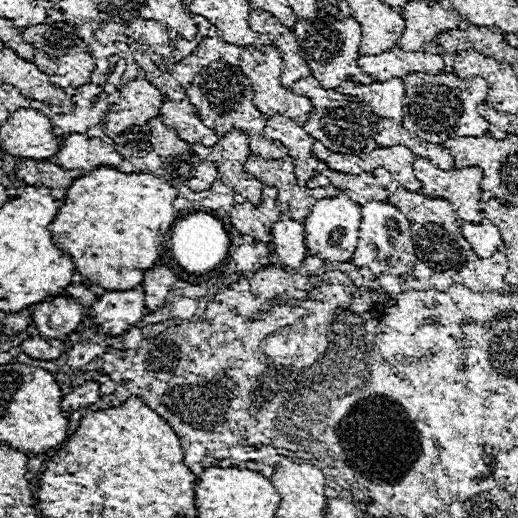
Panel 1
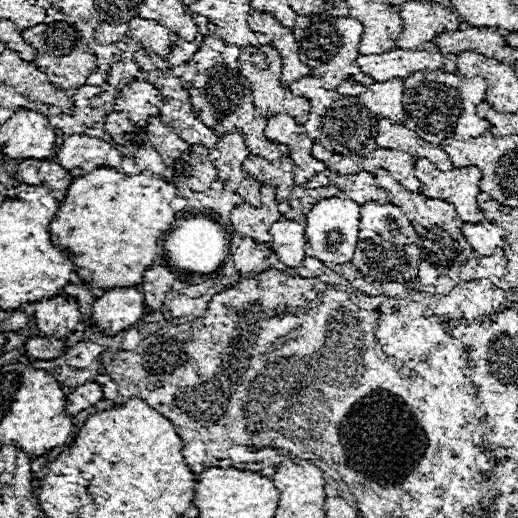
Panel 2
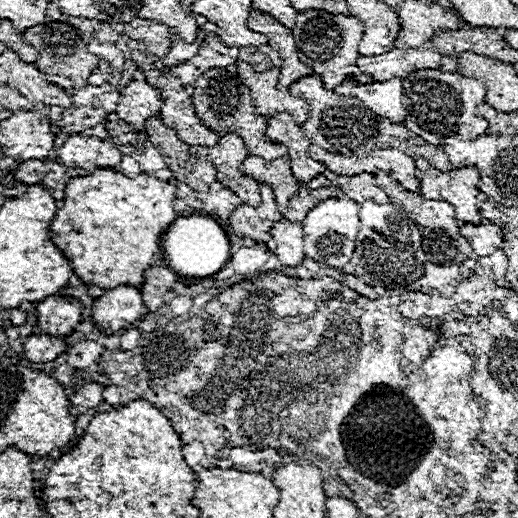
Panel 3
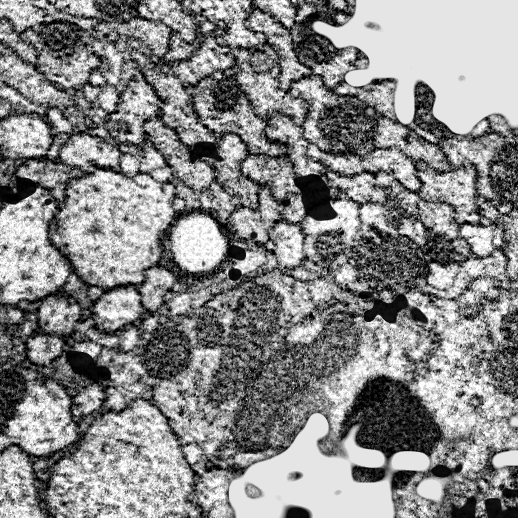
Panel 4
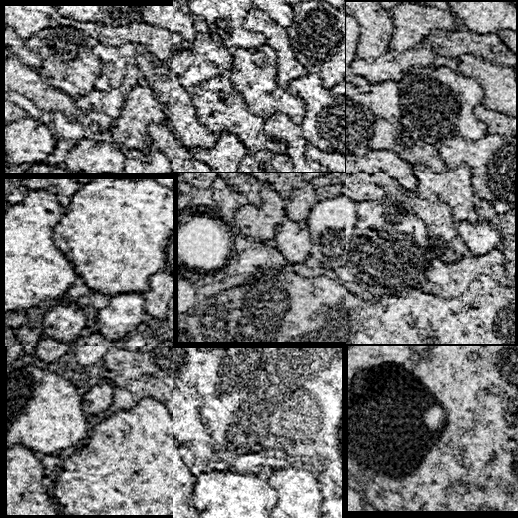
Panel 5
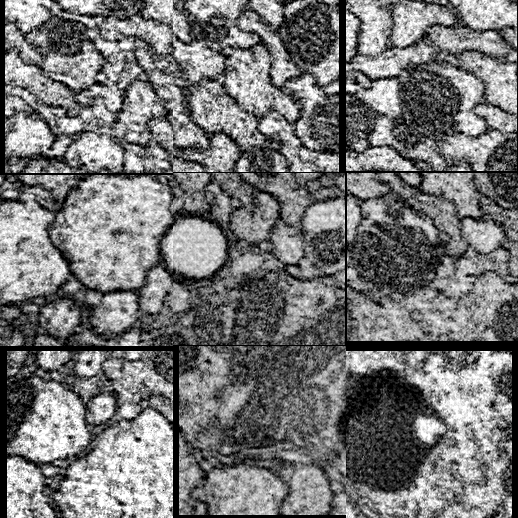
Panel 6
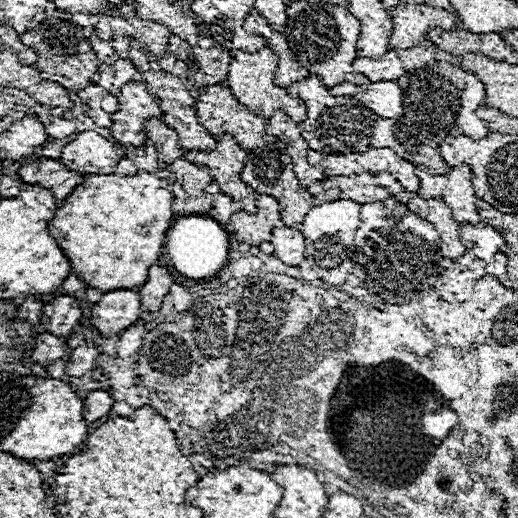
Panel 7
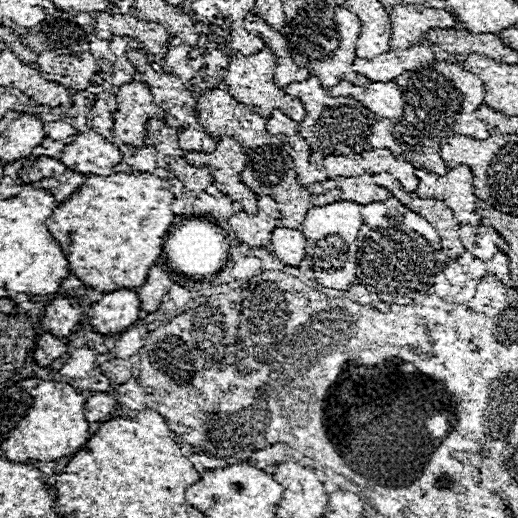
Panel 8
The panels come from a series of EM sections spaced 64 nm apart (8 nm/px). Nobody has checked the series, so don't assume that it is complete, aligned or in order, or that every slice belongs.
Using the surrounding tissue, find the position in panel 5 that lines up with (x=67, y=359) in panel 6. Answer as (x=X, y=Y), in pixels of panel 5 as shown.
(x=68, y=351)

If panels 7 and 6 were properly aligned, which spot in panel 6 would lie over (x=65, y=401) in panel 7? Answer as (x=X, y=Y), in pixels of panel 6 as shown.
(x=71, y=406)

